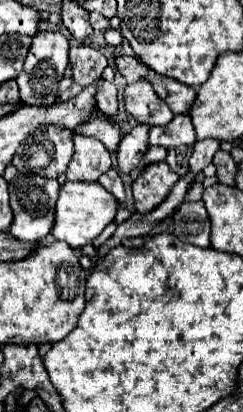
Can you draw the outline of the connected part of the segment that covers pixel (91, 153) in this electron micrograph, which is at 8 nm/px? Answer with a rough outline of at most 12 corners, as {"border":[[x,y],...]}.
{"border":[[75,134],[69,180],[97,182],[111,164],[99,140]]}

